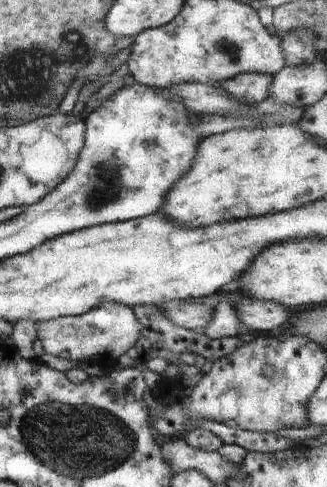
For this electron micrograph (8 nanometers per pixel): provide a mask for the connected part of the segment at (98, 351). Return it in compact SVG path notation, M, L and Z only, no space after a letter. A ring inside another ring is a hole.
M106 300L100 307L84 315L39 321L37 328L47 353L74 360L76 364L91 363L115 370L121 356L133 346L138 346L143 325L134 307Z

